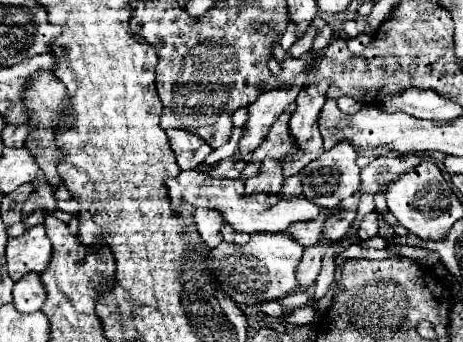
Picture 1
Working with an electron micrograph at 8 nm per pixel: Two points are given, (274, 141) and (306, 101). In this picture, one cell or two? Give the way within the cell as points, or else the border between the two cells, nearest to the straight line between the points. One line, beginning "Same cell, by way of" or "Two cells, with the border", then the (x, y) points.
Two cells, with the border (278, 160), (283, 158), (283, 156), (293, 155), (297, 151), (296, 141), (293, 140), (292, 133), (289, 132), (291, 115)

